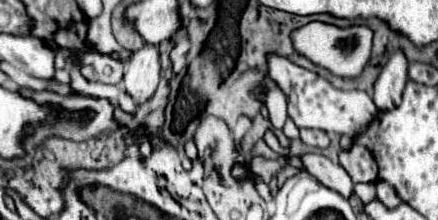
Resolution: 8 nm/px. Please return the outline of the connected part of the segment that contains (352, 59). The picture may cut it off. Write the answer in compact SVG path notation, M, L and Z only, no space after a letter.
M310 21L304 27L292 31L292 45L296 47L298 55L304 55L314 65L328 69L336 77L358 77L370 61L372 55L372 37L374 31L368 25L350 25L350 27L336 27L322 21Z

